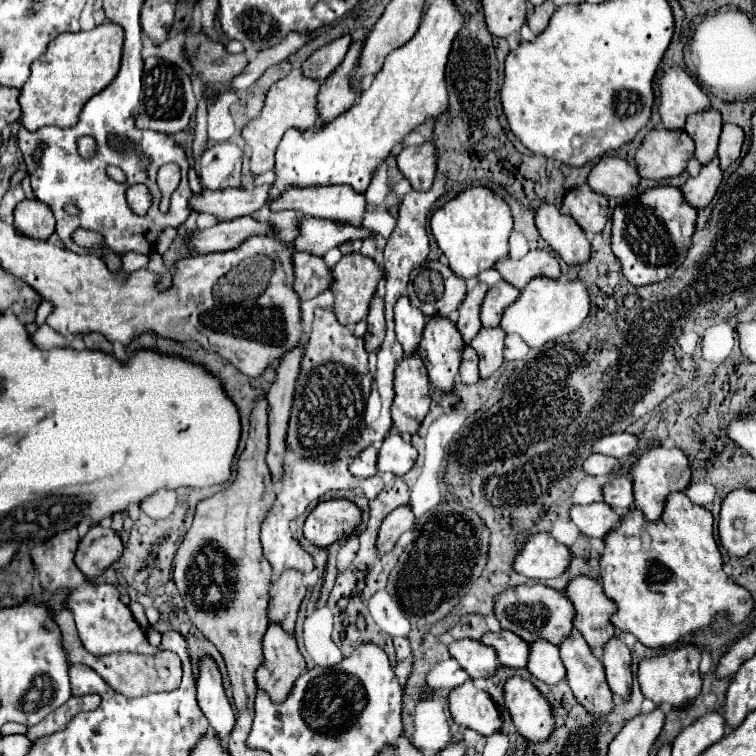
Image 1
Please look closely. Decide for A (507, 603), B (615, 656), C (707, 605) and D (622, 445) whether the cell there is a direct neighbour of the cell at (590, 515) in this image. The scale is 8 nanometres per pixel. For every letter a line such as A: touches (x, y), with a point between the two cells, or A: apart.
A: apart
B: apart
C: touches (614, 526)
D: apart

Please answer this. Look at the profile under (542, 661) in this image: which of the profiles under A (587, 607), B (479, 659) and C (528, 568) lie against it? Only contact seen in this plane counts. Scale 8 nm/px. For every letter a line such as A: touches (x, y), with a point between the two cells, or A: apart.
A: apart
B: apart
C: apart

